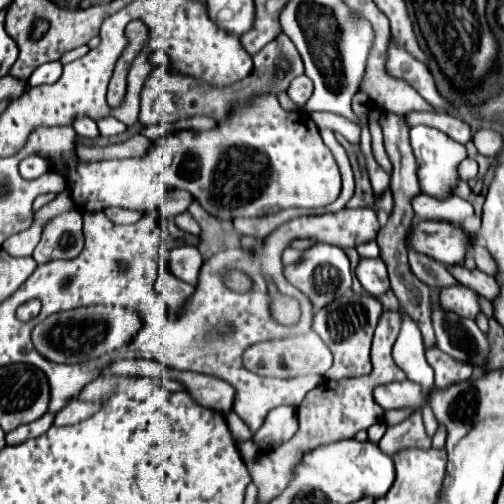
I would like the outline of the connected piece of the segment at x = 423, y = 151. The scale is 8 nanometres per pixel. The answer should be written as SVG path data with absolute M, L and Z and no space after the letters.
M416 125L410 129L410 143L416 155L416 165L418 165L418 181L420 181L420 191L434 197L434 199L448 199L452 197L454 189L460 183L458 175L458 165L466 157L466 147L452 141L448 135L440 133L438 129L426 127L426 125Z

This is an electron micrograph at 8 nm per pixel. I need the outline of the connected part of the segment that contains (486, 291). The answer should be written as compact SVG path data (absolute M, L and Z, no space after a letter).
M448 267L448 269L452 271L452 275L456 277L458 283L474 287L474 291L480 297L484 297L488 301L494 301L498 297L500 285L498 285L498 281L494 277L490 277L490 275L486 275L486 273L478 271L478 269L474 269L474 271L468 271L466 267Z

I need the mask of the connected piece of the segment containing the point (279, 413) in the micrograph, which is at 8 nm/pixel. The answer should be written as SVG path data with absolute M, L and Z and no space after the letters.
M276 407L268 413L264 427L260 427L260 431L254 433L252 441L262 451L270 451L272 447L280 447L280 443L292 439L292 435L296 435L296 427L296 407Z

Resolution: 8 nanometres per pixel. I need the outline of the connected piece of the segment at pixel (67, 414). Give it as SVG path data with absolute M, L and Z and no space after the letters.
M72 399L54 419L54 425L72 425L78 423L82 419L88 419L92 413L98 411L98 407L102 405L102 401L98 403L90 403L90 401L82 401L82 399Z

